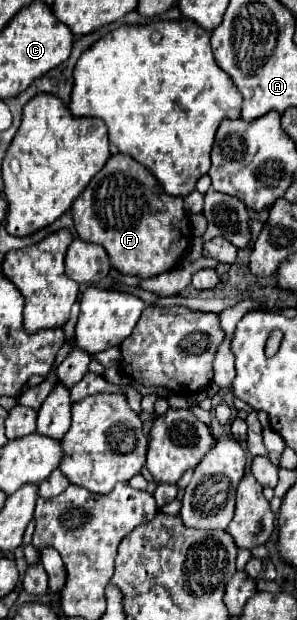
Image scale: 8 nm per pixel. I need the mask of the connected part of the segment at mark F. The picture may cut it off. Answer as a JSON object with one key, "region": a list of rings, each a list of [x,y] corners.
{"region":[[[120,152],[108,158],[106,166],[74,200],[70,212],[80,240],[104,246],[112,266],[122,274],[158,276],[174,268],[192,242],[182,198],[164,194],[164,188],[146,166]]]}

